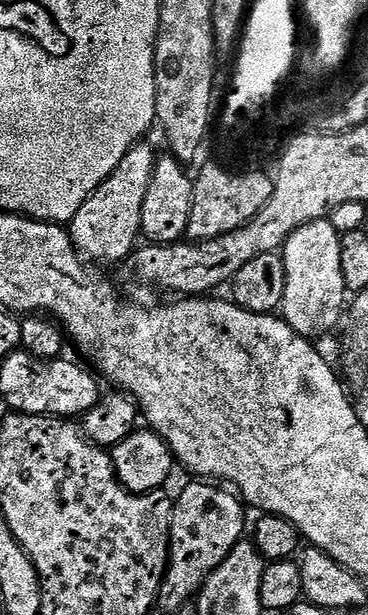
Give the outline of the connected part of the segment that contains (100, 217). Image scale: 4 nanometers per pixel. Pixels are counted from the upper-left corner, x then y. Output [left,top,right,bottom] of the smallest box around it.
[69,142,157,260]

